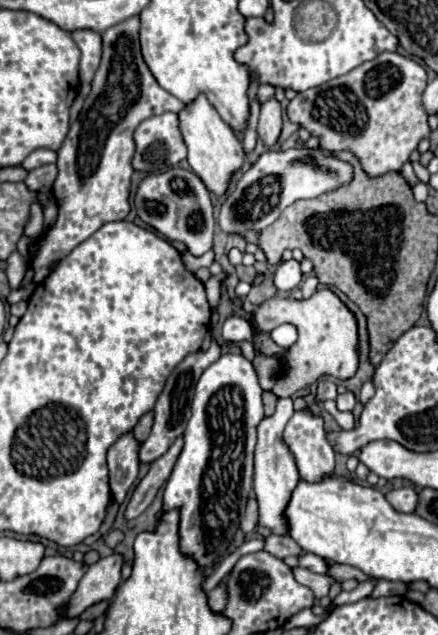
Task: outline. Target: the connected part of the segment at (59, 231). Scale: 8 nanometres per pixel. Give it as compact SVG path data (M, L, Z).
M139 16L127 18L127 20L123 20L123 22L111 26L109 30L103 32L101 66L95 72L95 78L91 82L91 92L85 98L85 106L83 106L79 118L71 124L69 134L57 152L59 174L57 174L55 184L53 184L53 194L55 194L55 200L59 206L59 214L57 214L55 224L45 234L41 234L35 242L37 250L35 250L31 264L29 264L33 268L33 282L35 284L41 284L41 280L45 280L49 276L49 272L65 256L69 256L69 252L75 246L79 246L83 240L87 240L103 224L127 218L127 214L131 212L131 204L129 204L131 176L133 176L131 156L135 152L133 130L145 118L151 118L155 114L163 114L163 112L179 112L185 106L173 94L163 90L157 84L157 80L153 78L153 74L149 72L149 68L145 66L145 62L141 58L141 50L139 50L139 34L137 32L139 32Z

